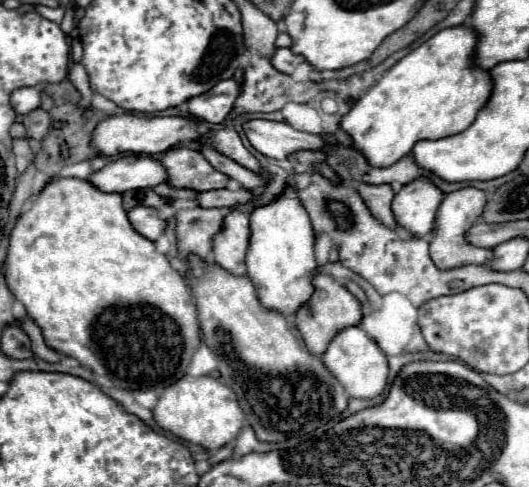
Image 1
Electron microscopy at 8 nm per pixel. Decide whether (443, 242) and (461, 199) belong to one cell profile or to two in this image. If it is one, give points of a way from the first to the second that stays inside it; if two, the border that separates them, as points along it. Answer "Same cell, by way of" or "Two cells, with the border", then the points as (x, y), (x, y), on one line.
Same cell, by way of (449, 205)

